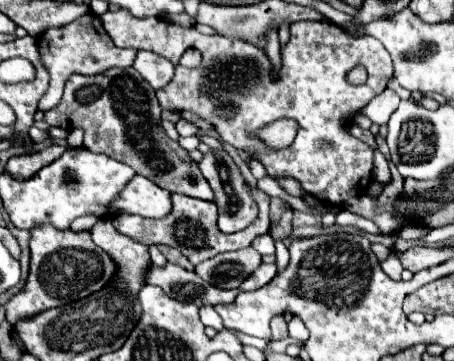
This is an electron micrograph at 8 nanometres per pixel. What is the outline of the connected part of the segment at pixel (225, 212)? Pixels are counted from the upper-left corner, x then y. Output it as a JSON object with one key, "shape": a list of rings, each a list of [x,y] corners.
{"shape":[[[210,150],[208,154],[204,154],[204,158],[198,162],[198,168],[202,172],[202,176],[208,180],[210,188],[214,190],[216,196],[216,206],[218,206],[218,228],[226,234],[230,232],[238,232],[244,230],[248,224],[252,224],[252,220],[256,218],[256,202],[250,198],[246,182],[238,170],[238,166],[234,164],[232,156],[226,150]]]}

